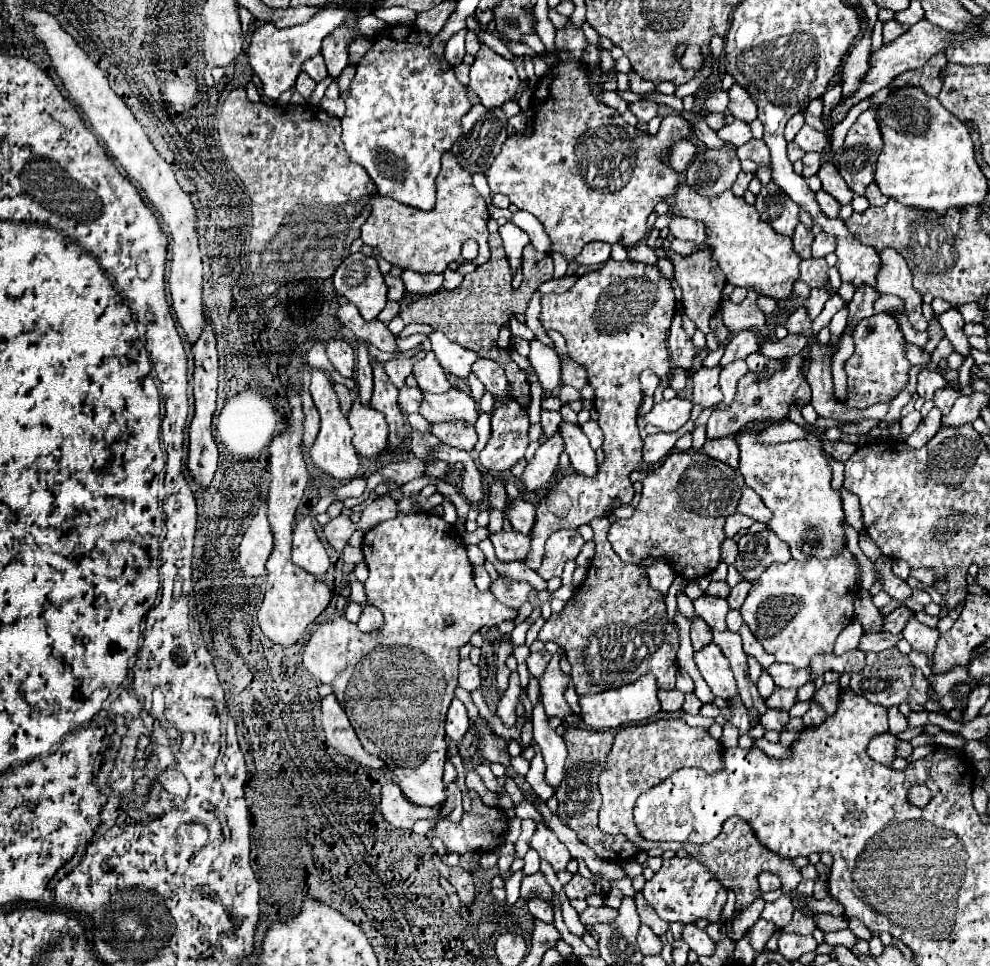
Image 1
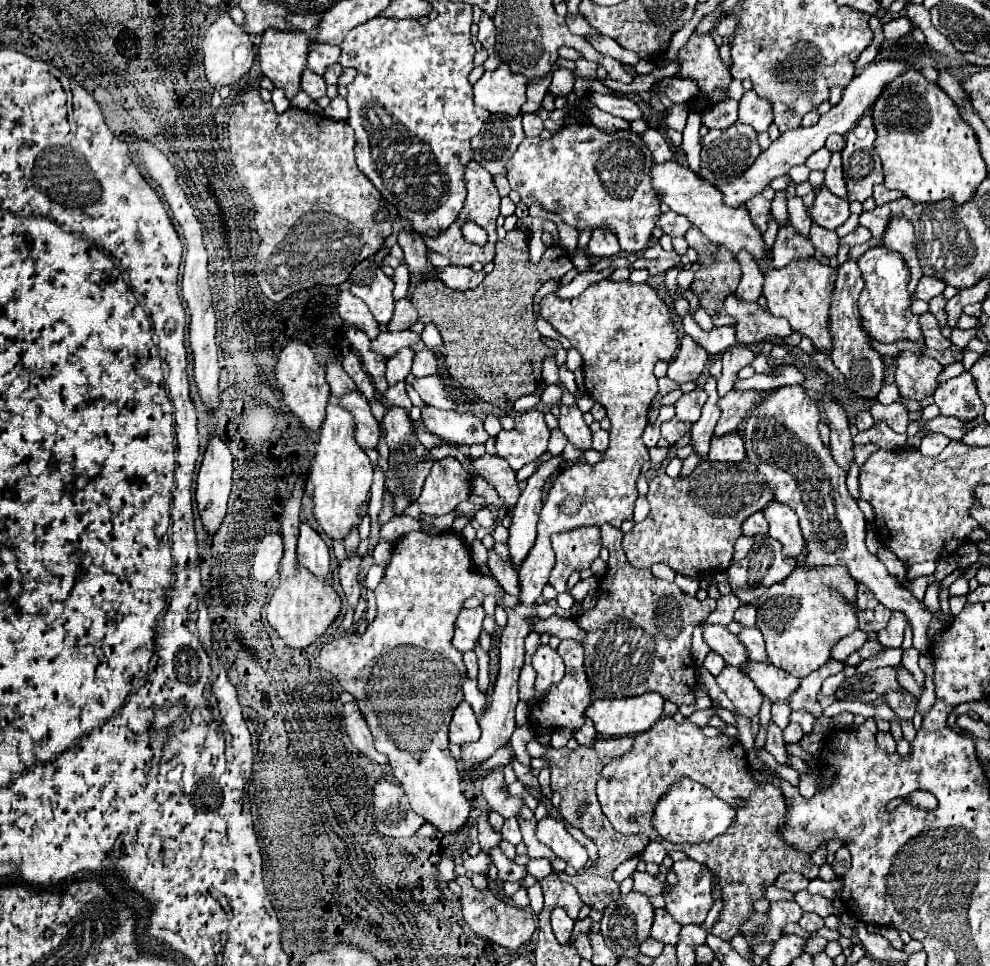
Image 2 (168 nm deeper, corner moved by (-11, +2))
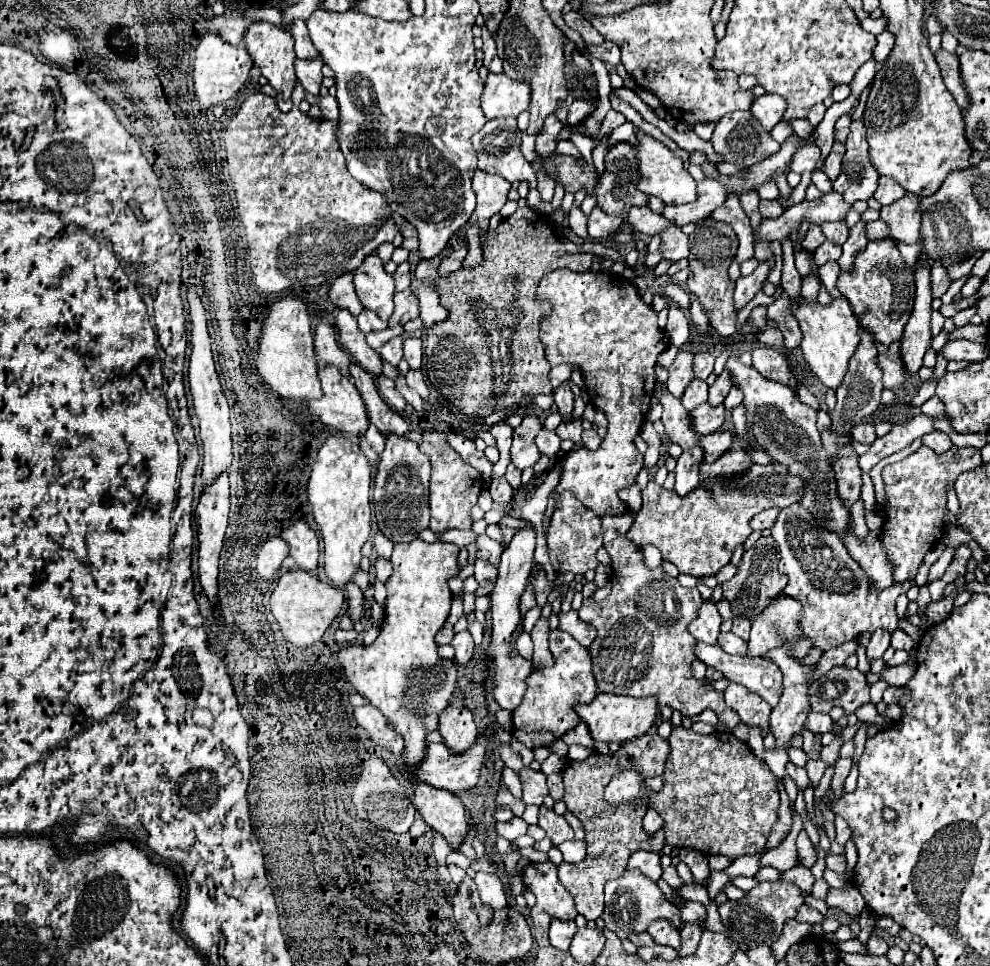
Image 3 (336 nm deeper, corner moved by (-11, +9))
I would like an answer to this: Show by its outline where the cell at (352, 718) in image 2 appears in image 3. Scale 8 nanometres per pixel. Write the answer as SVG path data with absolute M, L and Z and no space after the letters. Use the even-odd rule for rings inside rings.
M372 704L360 706L354 710L354 716L356 716L358 724L368 730L370 738L378 746L389 752L401 754L404 748L404 738L394 730L394 726L390 722L386 722L384 714L376 706L372 706Z

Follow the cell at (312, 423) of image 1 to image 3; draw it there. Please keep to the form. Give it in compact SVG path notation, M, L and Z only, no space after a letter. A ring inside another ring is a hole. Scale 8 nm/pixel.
M282 298L272 304L258 338L256 366L264 384L282 398L290 398L304 404L306 400L322 396L322 388L318 382L318 366L312 346L310 318L302 300Z

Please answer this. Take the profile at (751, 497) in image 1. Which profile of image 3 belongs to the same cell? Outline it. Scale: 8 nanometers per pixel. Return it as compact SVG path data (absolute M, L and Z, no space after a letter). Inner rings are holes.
M800 504L788 506L780 512L778 522L772 528L772 538L780 548L780 574L788 576L784 596L794 598L802 604L800 630L812 640L814 648L830 650L844 642L858 638L864 632L878 628L894 632L898 626L896 598L914 586L910 582L896 582L884 590L882 596L872 596L872 582L856 560L848 554L838 534L820 526L814 516Z

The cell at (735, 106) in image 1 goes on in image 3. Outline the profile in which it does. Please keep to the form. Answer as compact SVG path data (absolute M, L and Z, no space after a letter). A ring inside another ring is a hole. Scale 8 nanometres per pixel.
M774 94L758 96L752 104L752 114L762 122L766 130L772 130L782 120L784 112L786 112L784 98L778 98Z

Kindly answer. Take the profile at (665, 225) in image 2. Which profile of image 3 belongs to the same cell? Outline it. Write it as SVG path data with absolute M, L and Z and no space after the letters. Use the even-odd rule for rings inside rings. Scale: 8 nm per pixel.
M630 208L628 214L626 214L626 222L634 230L638 230L642 234L648 234L648 236L654 236L656 232L670 226L670 222L666 222L666 218L652 212L650 208Z

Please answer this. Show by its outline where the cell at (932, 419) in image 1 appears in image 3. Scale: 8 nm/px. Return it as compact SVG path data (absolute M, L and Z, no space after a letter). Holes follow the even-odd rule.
M942 432L924 434L924 436L922 436L922 442L924 442L930 450L934 450L936 454L944 454L946 450L952 448L952 442L950 442L948 434L942 434Z

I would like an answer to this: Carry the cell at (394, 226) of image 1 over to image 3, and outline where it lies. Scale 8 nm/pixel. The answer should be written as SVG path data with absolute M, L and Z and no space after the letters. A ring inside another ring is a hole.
M476 170L474 178L472 178L472 188L476 192L478 206L466 226L476 222L480 226L480 230L484 230L484 228L488 228L488 220L494 214L498 214L500 208L506 204L510 182L498 174L486 174L482 170Z

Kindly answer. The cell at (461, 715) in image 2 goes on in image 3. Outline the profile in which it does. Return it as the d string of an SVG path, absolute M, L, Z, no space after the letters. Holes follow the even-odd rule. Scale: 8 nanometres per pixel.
M448 706L440 714L438 732L452 754L464 754L476 742L476 726L472 714L464 706Z

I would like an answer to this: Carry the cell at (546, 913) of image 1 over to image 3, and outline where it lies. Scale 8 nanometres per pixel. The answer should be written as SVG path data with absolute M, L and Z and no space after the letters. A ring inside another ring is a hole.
M556 920L554 924L550 924L550 944L558 950L568 950L570 948L570 942L576 934L576 924L570 920L570 922L562 922L562 920Z

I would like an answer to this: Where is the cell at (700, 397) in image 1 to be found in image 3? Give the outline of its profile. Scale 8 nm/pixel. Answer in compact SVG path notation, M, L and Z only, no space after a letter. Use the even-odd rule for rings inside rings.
M696 446L692 450L684 450L682 456L678 458L676 464L676 488L674 492L684 498L686 494L690 494L694 490L694 486L698 486L698 466L702 462L702 448Z

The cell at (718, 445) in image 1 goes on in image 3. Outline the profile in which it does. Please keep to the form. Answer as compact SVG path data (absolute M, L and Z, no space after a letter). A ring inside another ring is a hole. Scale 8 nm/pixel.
M712 432L708 436L700 436L700 446L704 450L704 462L714 462L718 460L728 448L730 448L730 432Z

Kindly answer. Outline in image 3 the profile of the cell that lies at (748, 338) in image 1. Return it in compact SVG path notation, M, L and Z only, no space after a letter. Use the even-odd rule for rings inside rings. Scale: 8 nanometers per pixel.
M726 370L716 378L716 382L710 386L708 390L708 404L710 406L720 406L728 394L728 390L732 388L732 382L730 382L730 374L726 374Z

